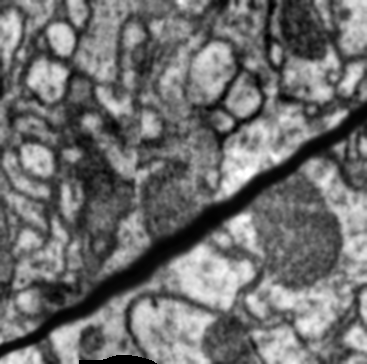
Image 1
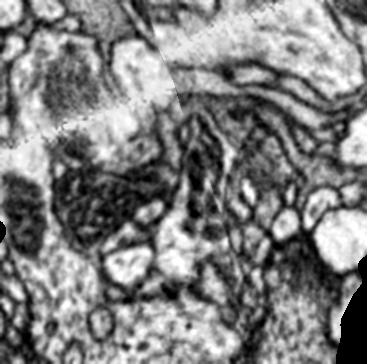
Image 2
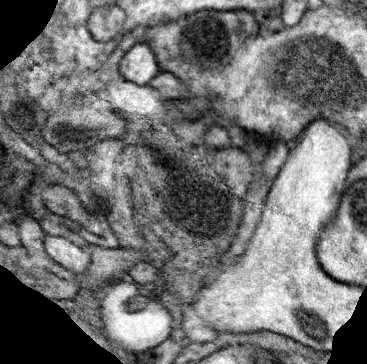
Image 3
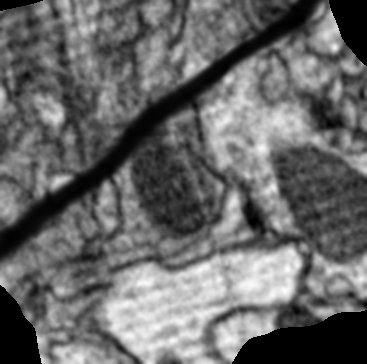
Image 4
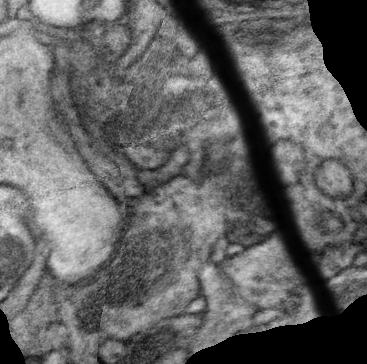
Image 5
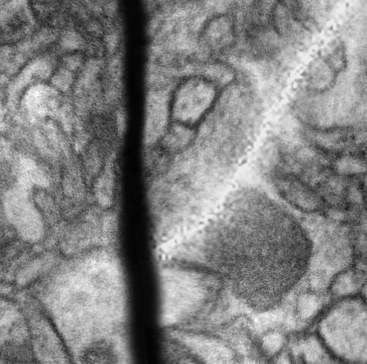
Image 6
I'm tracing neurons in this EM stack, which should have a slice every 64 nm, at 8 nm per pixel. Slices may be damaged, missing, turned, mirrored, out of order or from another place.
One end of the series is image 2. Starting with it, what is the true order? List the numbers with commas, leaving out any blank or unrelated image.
2, 5, 3, 6, 4, 1

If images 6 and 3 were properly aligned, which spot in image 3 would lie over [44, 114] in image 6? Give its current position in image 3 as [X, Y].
[76, 249]

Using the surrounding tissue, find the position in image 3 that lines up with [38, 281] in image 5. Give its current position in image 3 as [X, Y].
[365, 159]

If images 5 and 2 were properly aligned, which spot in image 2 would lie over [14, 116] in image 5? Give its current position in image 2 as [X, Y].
[280, 36]

